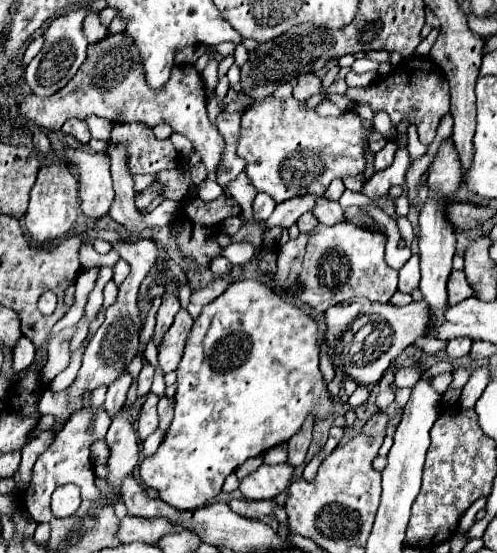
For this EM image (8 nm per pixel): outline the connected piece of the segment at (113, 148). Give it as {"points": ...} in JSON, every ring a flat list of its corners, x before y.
{"points":[[109,145,107,153,111,157,111,175,113,175,113,189,115,189,115,201,111,205,111,219,121,223,131,239,139,239,145,231,143,213,135,209,135,191,133,191,133,179,131,171,127,167,127,151,121,145]]}

